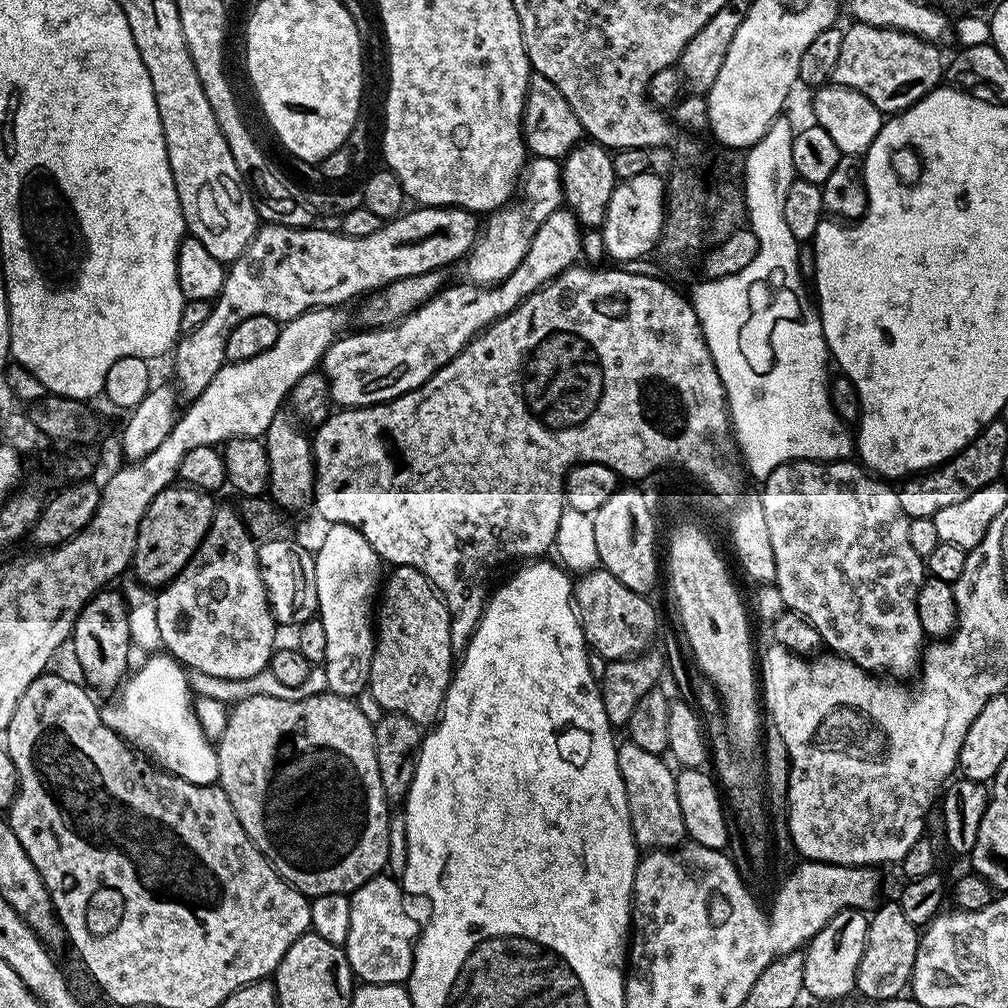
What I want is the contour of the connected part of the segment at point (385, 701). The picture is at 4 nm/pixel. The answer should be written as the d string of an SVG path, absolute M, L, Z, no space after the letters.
M405 564L393 567L387 573L382 584L382 595L379 597L380 617L374 620L375 648L373 662L369 670L367 691L372 691L376 704L385 713L397 712L419 726L428 726L439 717L444 706L444 695L448 683L452 681L454 671L454 653L452 651L452 635L450 634L451 618L448 607L440 599L436 587L416 568Z

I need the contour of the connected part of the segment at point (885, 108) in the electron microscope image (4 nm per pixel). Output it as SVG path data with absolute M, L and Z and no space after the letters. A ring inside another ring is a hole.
M853 23L851 25L852 29L847 29L844 32L844 37L842 38L842 52L838 54L838 62L836 63L836 68L832 72L832 80L837 84L842 84L846 88L853 88L858 90L866 98L870 98L870 102L874 102L874 106L878 106L881 112L885 114L895 114L898 112L903 112L904 109L910 107L914 102L918 102L924 95L928 92L934 91L942 80L942 60L940 64L940 52L935 43L931 40L923 40L920 36L912 36L909 32L899 32L893 28L879 28L878 26L870 26L869 24L857 24Z

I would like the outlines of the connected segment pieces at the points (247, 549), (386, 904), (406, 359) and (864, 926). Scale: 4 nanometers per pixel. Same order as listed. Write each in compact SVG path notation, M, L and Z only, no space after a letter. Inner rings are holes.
M217 507L196 553L188 559L188 565L170 583L159 589L156 605L160 642L163 651L180 661L185 669L213 676L216 680L248 680L267 669L278 644L278 625L268 604L262 556L256 553L256 548L257 541L246 530L239 511L235 507Z
M381 874L379 876L371 876L365 884L358 886L356 892L351 893L350 896L350 934L346 934L346 942L342 945L346 958L350 962L352 967L353 977L361 985L365 984L403 984L407 985L410 974L412 973L412 954L414 951L414 945L416 943L416 937L419 936L422 927L421 921L416 921L416 916L412 913L409 897L406 895L401 881L399 879L391 880L388 874Z
M561 206L541 219L522 262L500 284L479 287L467 282L449 283L421 308L396 324L360 330L364 332L356 332L353 336L341 335L326 350L322 361L322 376L333 405L341 409L368 408L425 384L485 328L513 312L527 296L573 267L582 256L581 235L580 221L567 207Z
M844 908L806 945L803 991L816 1000L840 1000L853 995L863 950L868 945L869 917L859 908Z

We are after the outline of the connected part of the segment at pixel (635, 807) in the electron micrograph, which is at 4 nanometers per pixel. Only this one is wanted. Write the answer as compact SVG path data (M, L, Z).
M631 742L621 743L616 753L618 770L626 786L632 833L637 845L644 850L677 847L685 839L686 833L682 822L682 806L678 806L676 772L668 769L669 761L663 755L642 750L642 746Z

